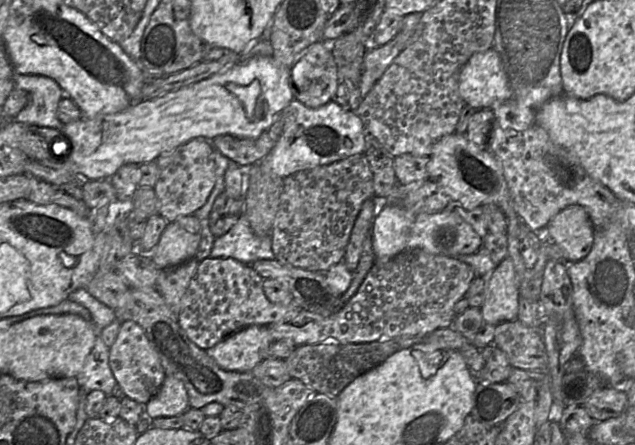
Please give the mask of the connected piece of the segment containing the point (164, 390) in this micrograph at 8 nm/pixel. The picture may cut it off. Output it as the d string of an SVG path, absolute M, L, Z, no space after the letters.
M165 376L157 393L145 404L145 414L152 419L171 417L184 414L189 408L184 383L173 376Z

